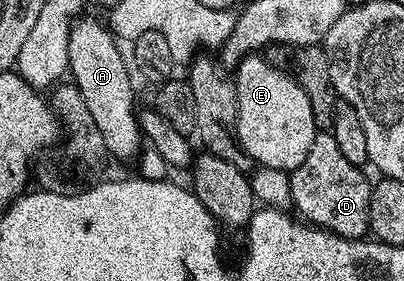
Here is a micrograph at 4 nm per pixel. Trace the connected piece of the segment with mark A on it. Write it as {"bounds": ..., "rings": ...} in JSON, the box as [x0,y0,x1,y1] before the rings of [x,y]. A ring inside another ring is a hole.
{"bounds":[69,18,141,160],"rings":[[[80,18],[69,33],[70,78],[81,93],[89,114],[97,129],[101,129],[101,141],[108,156],[134,160],[140,154],[141,132],[135,107],[135,91],[131,88],[131,75],[127,63],[119,52],[116,36],[95,19]]]}

